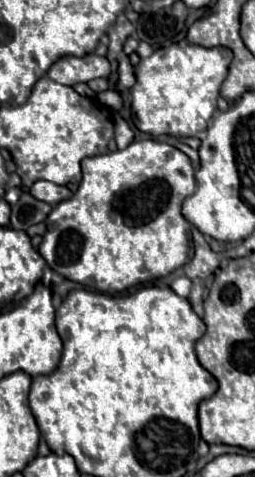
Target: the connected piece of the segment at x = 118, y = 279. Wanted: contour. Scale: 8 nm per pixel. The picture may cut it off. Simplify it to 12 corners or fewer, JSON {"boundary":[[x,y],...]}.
{"boundary":[[143,139],[81,161],[47,265],[101,293],[191,255],[185,153]]}

